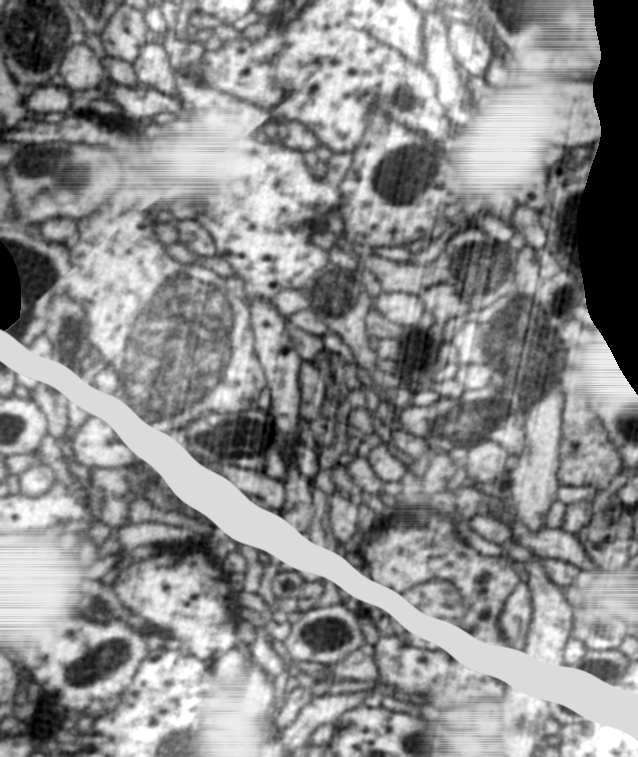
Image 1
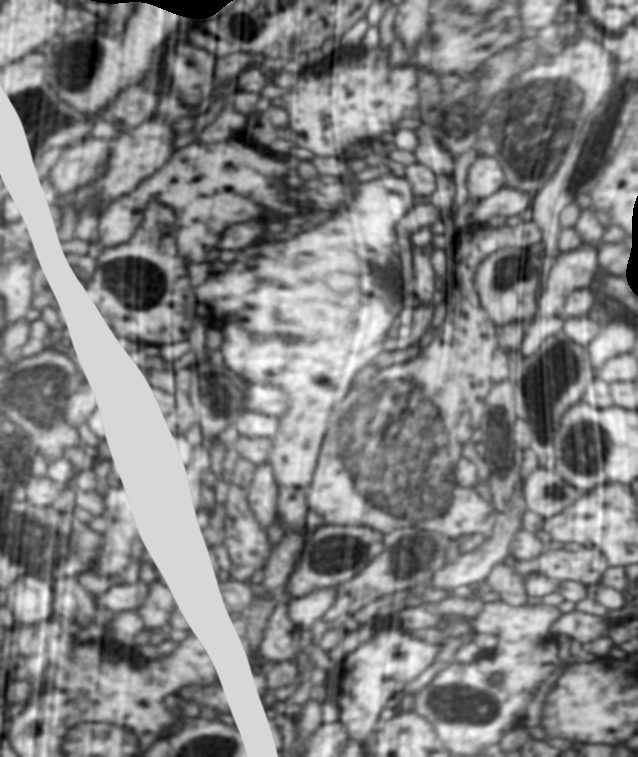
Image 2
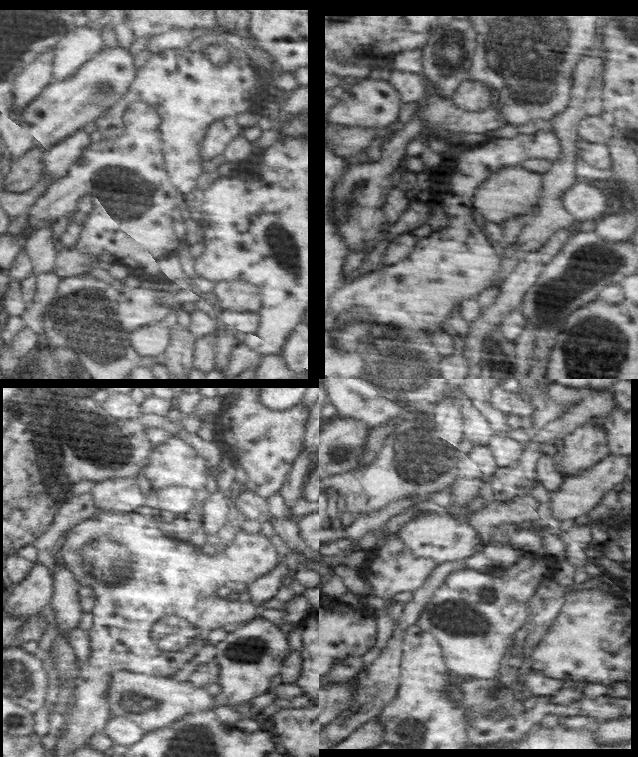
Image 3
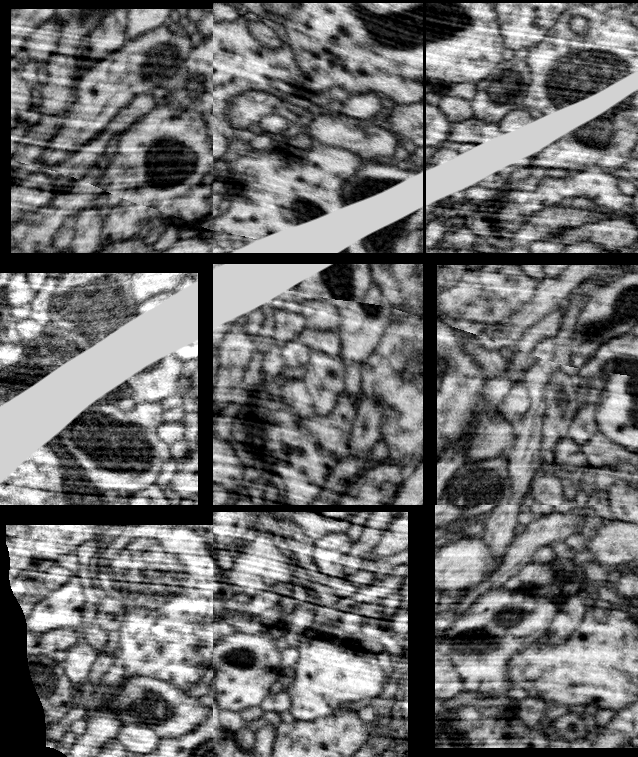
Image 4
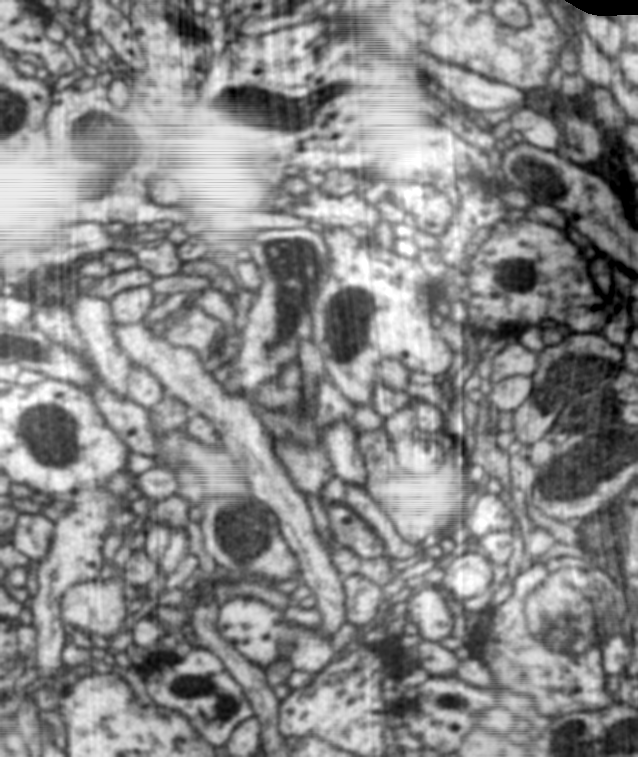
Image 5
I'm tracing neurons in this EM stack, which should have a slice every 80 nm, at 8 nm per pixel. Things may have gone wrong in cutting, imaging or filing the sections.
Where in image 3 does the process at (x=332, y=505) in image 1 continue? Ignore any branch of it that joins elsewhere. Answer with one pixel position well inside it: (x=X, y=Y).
(x=139, y=576)

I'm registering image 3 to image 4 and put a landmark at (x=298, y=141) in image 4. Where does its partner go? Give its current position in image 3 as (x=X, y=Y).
(x=255, y=158)

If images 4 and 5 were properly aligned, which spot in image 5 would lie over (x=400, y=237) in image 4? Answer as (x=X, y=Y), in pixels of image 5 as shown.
(x=277, y=274)

